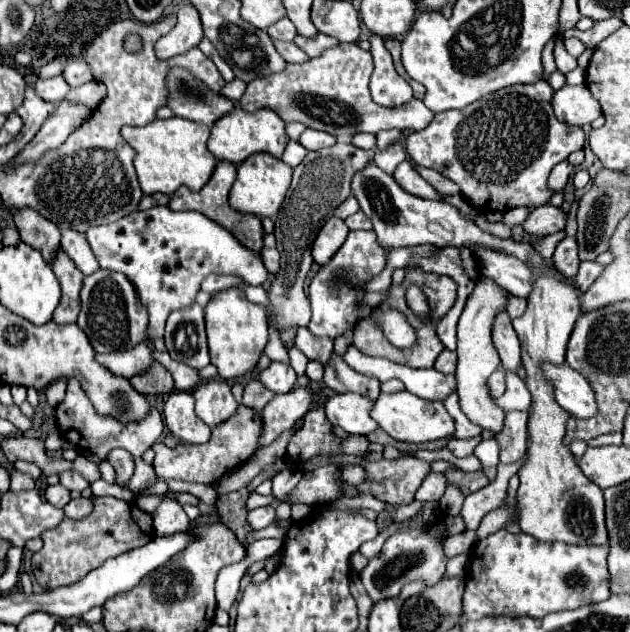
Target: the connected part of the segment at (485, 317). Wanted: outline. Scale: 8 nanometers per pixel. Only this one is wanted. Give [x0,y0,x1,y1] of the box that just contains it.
[455,276,509,432]

